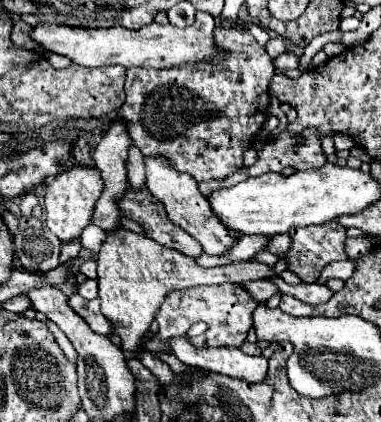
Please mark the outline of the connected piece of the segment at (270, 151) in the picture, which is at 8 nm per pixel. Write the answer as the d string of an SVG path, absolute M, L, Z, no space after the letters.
M283 130L281 134L277 134L273 140L269 140L261 150L257 150L257 162L253 166L243 166L237 174L231 174L229 178L223 180L209 180L209 182L201 182L199 190L203 196L213 194L213 190L219 188L229 188L235 186L241 180L247 180L251 176L257 174L265 174L265 172L281 172L285 166L291 166L295 170L313 170L313 168L321 168L327 162L327 156L321 150L321 138L317 138L317 134L309 134L309 130L305 130L305 146L293 146L293 138L289 138L289 132Z

